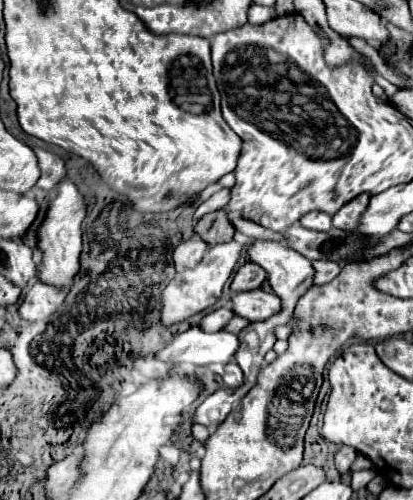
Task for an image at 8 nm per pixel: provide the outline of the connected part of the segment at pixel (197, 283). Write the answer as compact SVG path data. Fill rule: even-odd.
M236 239L226 241L226 243L210 245L210 249L206 251L204 259L196 265L196 269L188 269L184 273L176 273L176 277L164 289L164 297L162 297L162 303L164 303L164 307L162 307L164 325L172 325L172 323L178 323L178 321L184 321L184 319L196 315L198 311L214 305L218 301L220 293L222 293L224 283L228 281L230 273L234 271L242 249L244 249L244 245L238 243Z

